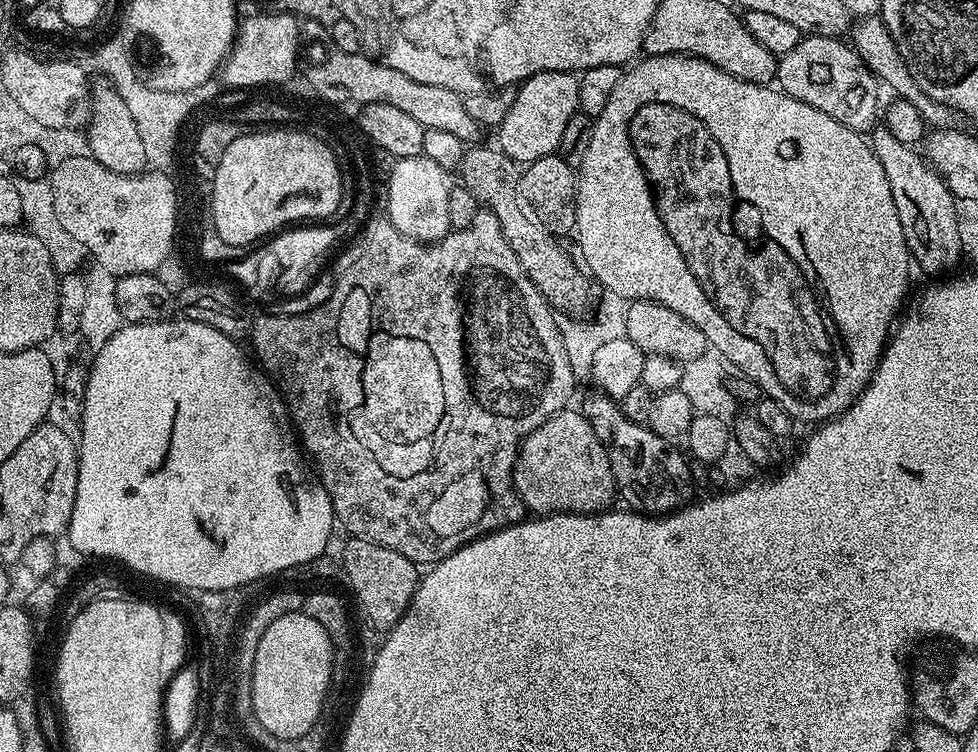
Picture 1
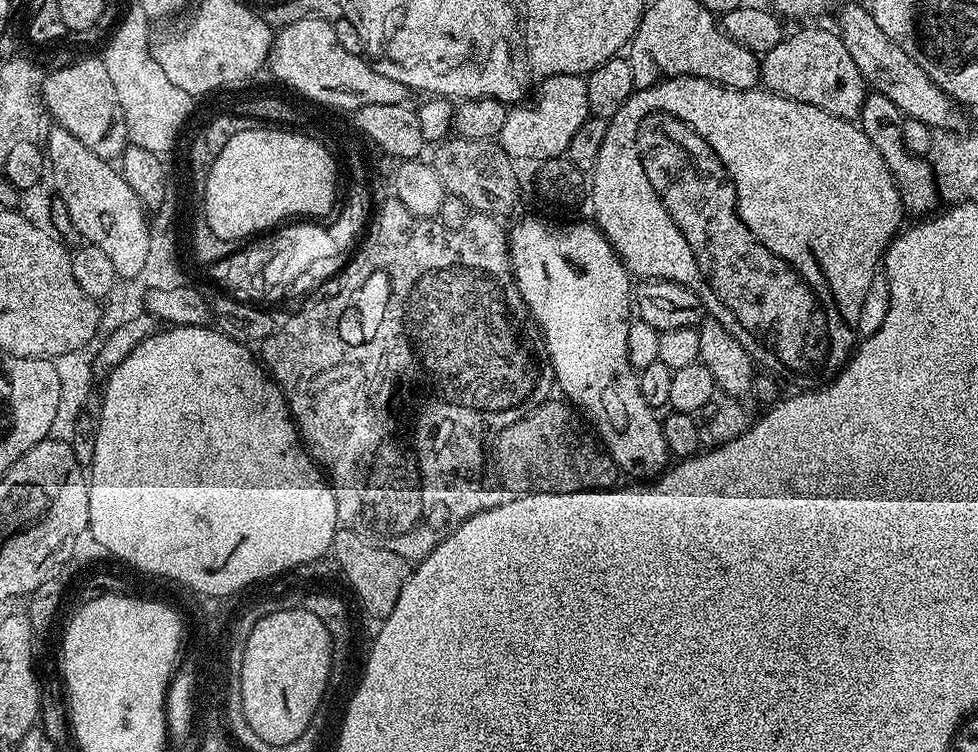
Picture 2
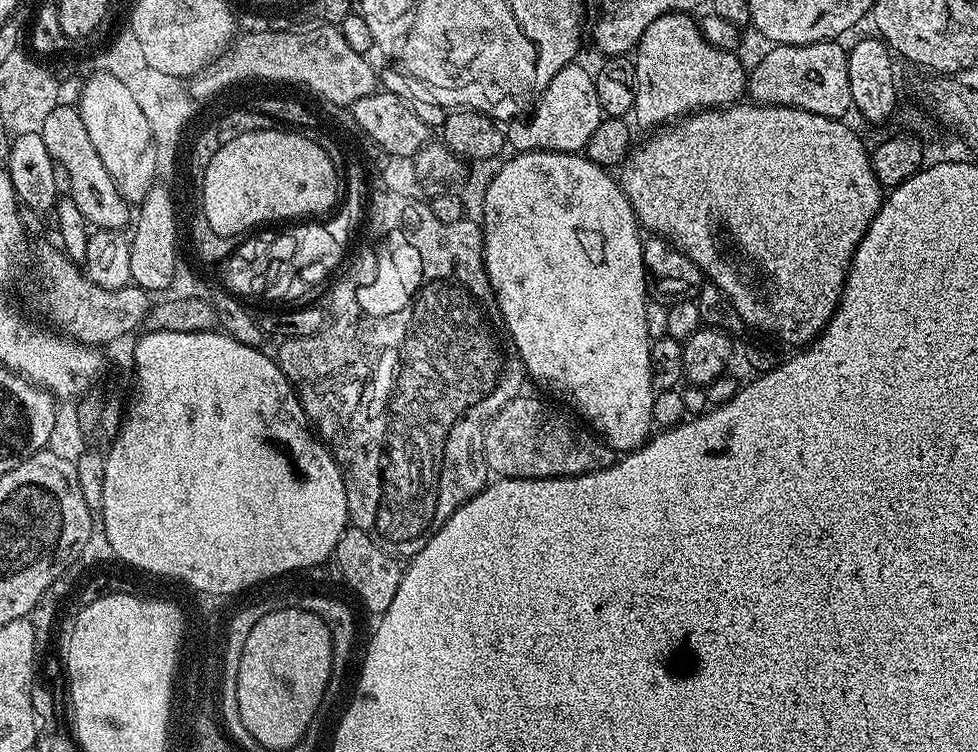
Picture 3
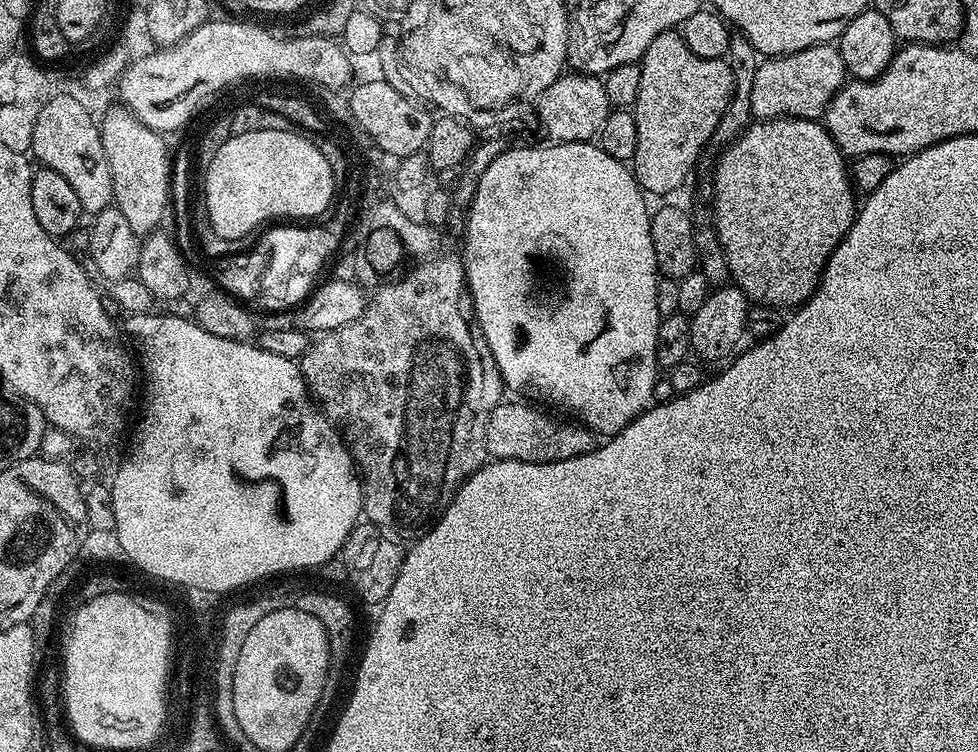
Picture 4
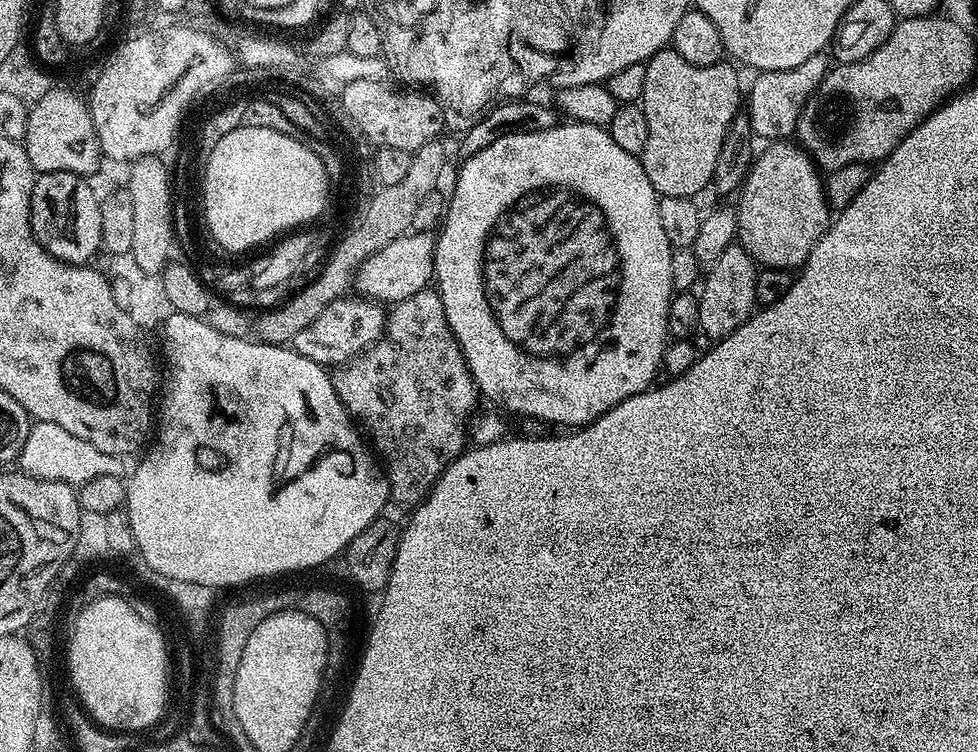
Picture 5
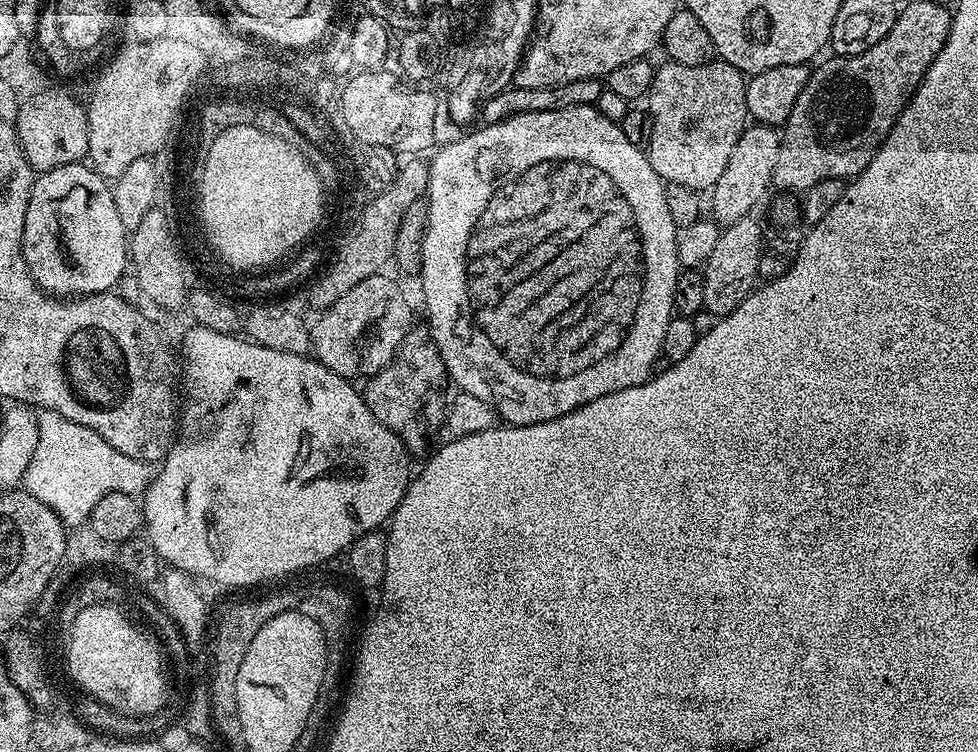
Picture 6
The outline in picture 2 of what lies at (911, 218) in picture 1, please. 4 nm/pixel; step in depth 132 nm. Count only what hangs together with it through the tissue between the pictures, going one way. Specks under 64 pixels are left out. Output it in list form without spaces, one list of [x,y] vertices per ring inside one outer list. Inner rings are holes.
[[[872,90],[865,95],[862,102],[858,127],[864,131],[866,138],[870,138],[870,142],[874,142],[878,154],[882,154],[900,191],[905,213],[909,217],[916,216],[912,218],[924,218],[937,207],[935,206],[936,198],[938,199],[936,176],[925,157],[916,156],[910,150],[906,150],[906,142],[902,138],[905,119],[904,113],[898,110],[898,106],[894,106],[894,102],[890,102],[890,98],[886,98],[886,94]]]

